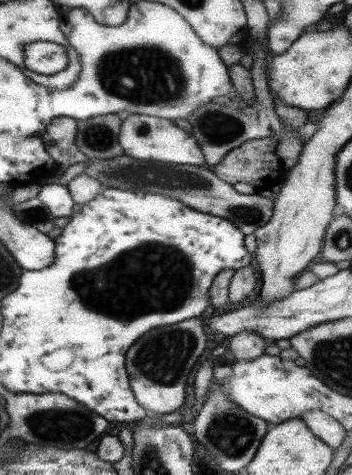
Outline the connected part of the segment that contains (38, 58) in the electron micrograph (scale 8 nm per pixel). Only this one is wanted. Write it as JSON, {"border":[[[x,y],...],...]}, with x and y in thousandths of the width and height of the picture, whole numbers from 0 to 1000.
{"border":[[[102,86],[63,101],[68,141],[114,158],[153,158],[193,137],[182,99],[136,86]]]}

